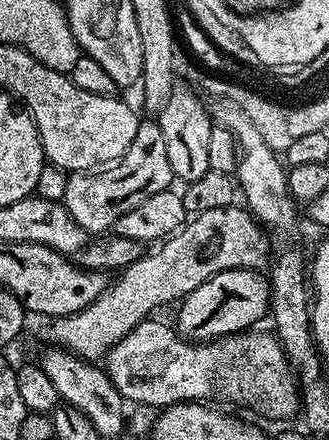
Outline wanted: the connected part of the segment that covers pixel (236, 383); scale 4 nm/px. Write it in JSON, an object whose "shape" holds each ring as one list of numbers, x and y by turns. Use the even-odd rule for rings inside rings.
{"shape":[[159,318,143,320,128,336,118,340,105,357,105,371,113,386,117,386,117,390,123,395,124,401,135,406,162,410,170,404,228,400,231,404,252,408,271,420,283,420,300,411,299,385,291,371,291,363,279,344,278,336,270,331,248,330,235,336,223,336,220,340,192,342,183,339,170,323,162,324,155,319]]}

